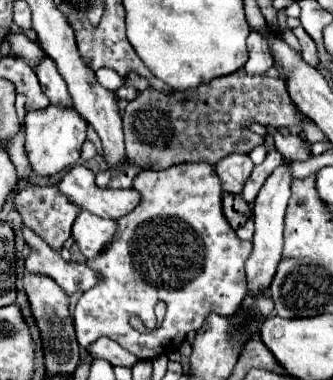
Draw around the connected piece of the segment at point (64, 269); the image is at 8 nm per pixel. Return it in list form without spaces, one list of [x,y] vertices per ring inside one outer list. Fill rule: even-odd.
[[[24,228],[24,238],[32,246],[30,256],[26,258],[26,270],[32,274],[50,276],[68,296],[74,292],[86,292],[98,282],[98,276],[86,264],[66,262],[30,228]]]

